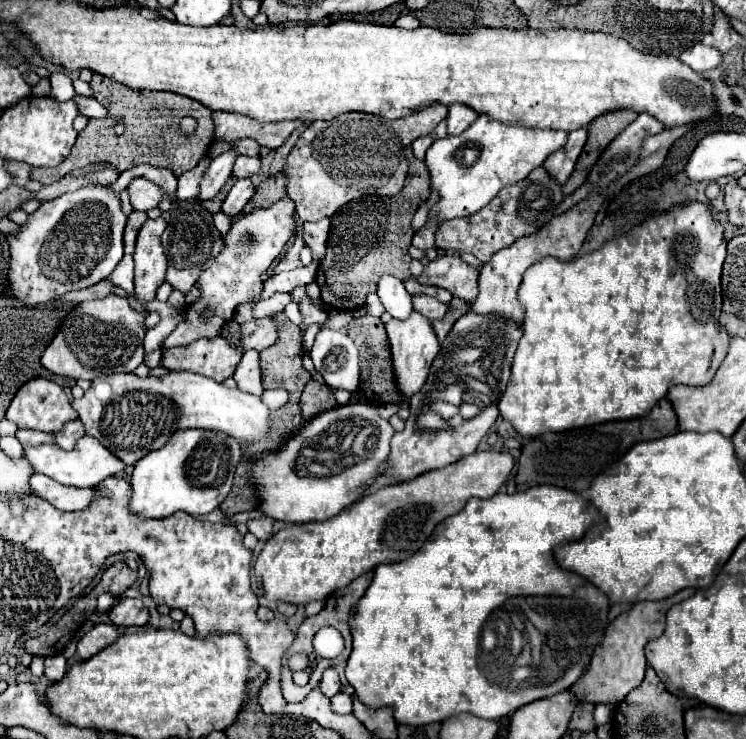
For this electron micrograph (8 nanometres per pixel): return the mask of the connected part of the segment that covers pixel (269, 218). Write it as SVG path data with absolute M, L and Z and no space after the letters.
M289 196L275 202L271 208L261 208L259 212L241 214L231 218L231 230L225 236L225 248L221 256L215 258L215 264L207 268L201 278L201 298L189 306L185 320L165 338L163 348L187 346L197 338L213 338L219 334L223 324L233 320L235 308L241 302L251 302L263 288L263 272L275 262L283 252L287 240L295 232L295 204Z

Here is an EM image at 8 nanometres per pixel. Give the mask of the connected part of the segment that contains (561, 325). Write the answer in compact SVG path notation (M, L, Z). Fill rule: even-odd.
M689 202L689 204L673 206L671 210L641 222L629 234L613 238L613 240L605 242L599 250L593 250L585 256L577 256L567 262L553 258L553 256L541 258L537 264L533 264L525 272L521 288L519 288L519 300L525 306L523 338L515 352L511 380L507 384L505 394L501 395L497 404L500 415L505 420L509 420L521 436L531 438L531 436L543 434L545 430L567 430L567 428L579 428L579 426L589 426L589 424L603 424L609 420L637 418L643 412L649 412L667 394L667 390L671 386L709 384L713 380L711 366L715 360L715 342L717 342L717 338L719 340L725 338L725 334L719 332L717 322L715 322L721 314L721 272L723 272L725 256L727 256L727 240L723 236L723 224L713 218L711 208L707 204Z

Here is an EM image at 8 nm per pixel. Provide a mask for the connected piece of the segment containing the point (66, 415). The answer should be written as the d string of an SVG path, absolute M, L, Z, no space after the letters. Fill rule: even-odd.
M39 376L39 378L25 382L17 390L17 394L11 400L11 406L7 410L7 418L11 422L15 422L19 428L31 428L31 430L41 430L41 432L57 432L65 422L75 420L77 412L71 408L67 396L65 396L65 392L59 384Z

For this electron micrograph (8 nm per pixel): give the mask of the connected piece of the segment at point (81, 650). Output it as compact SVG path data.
M97 624L97 626L93 626L91 632L87 632L79 640L77 654L79 654L81 660L87 660L87 658L95 656L97 652L101 652L103 648L111 646L119 636L121 636L121 632L115 626L111 626L111 624Z

